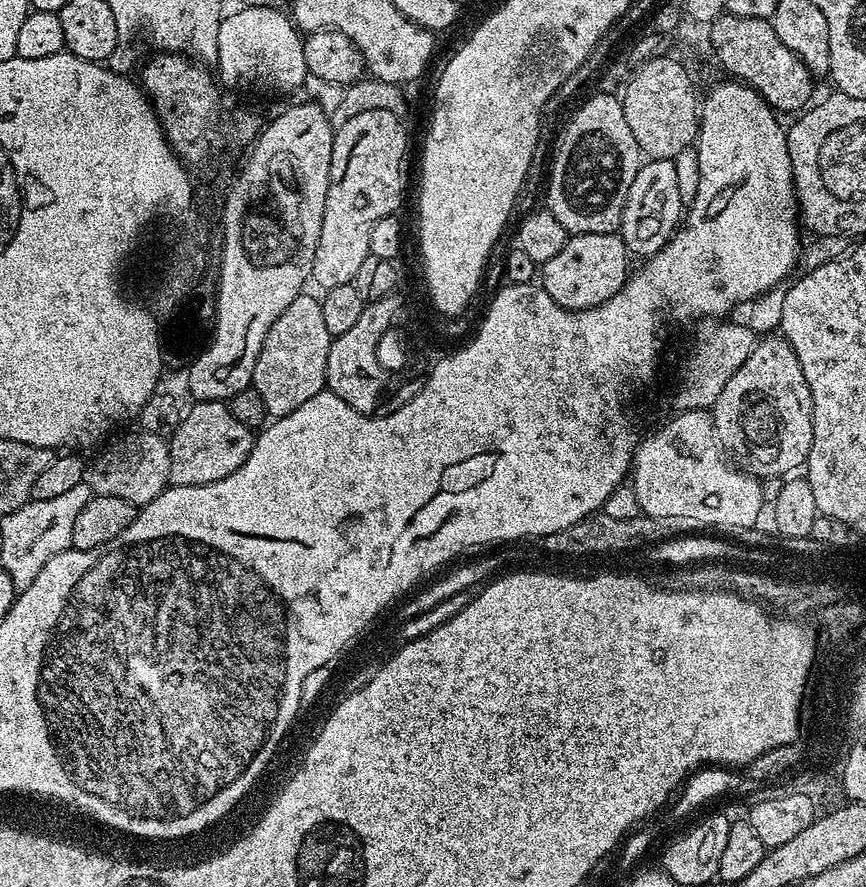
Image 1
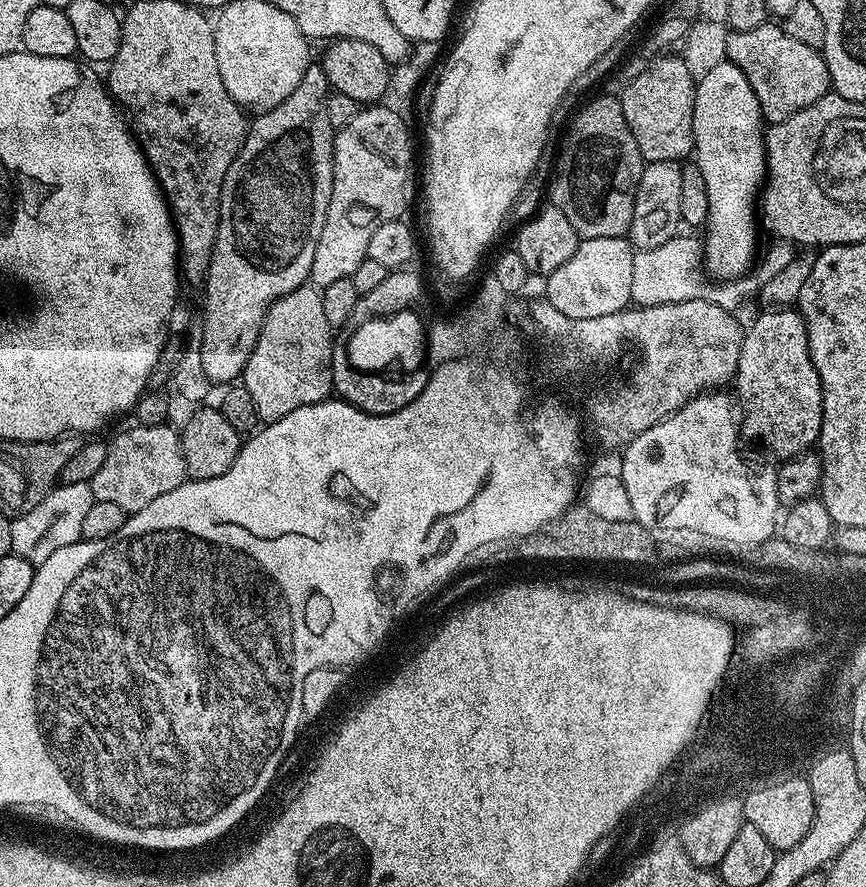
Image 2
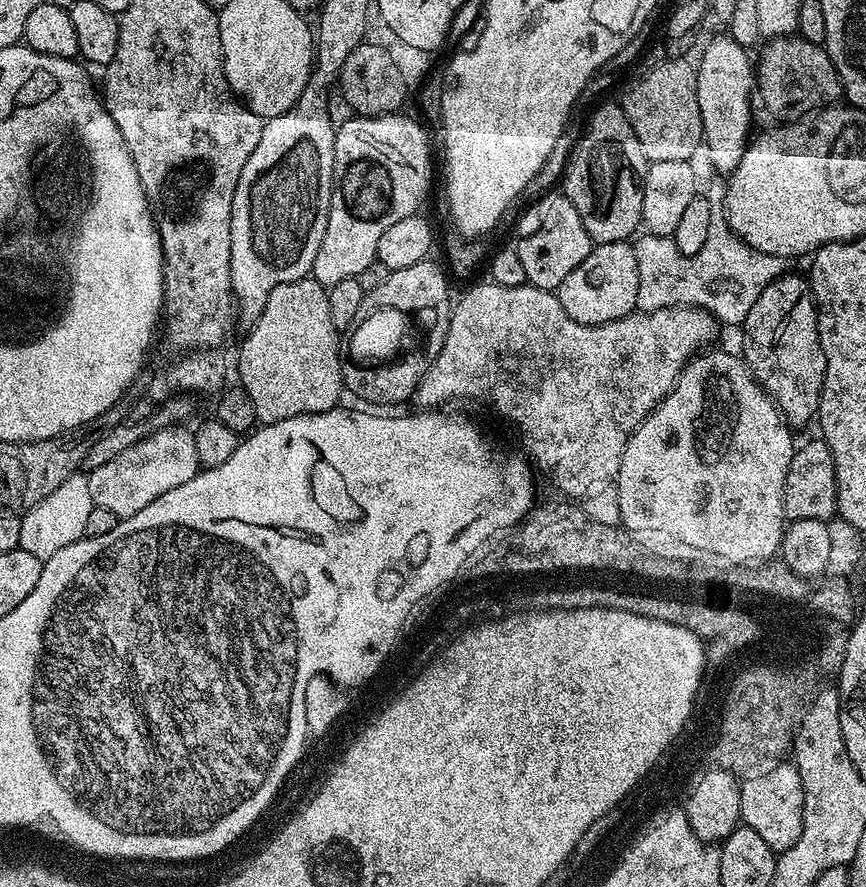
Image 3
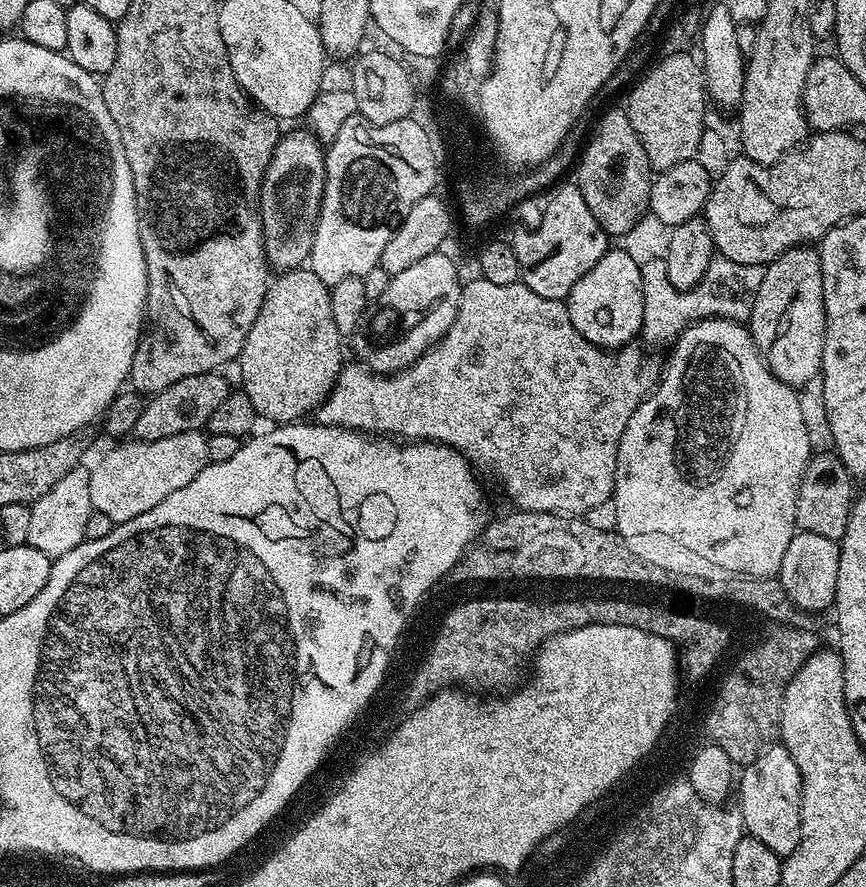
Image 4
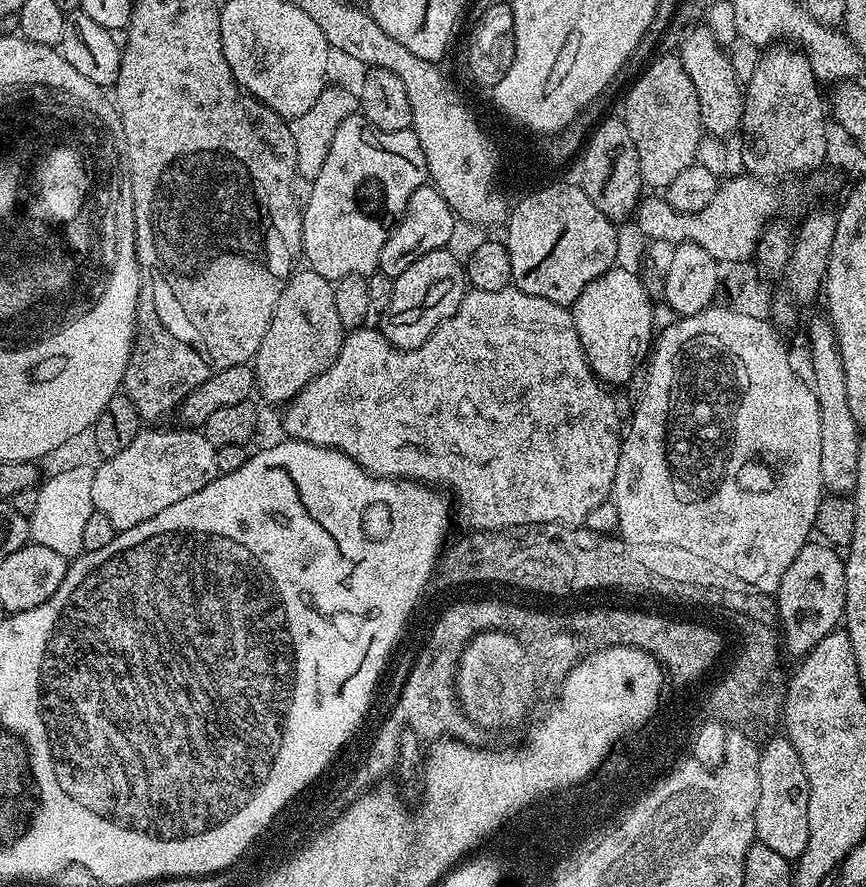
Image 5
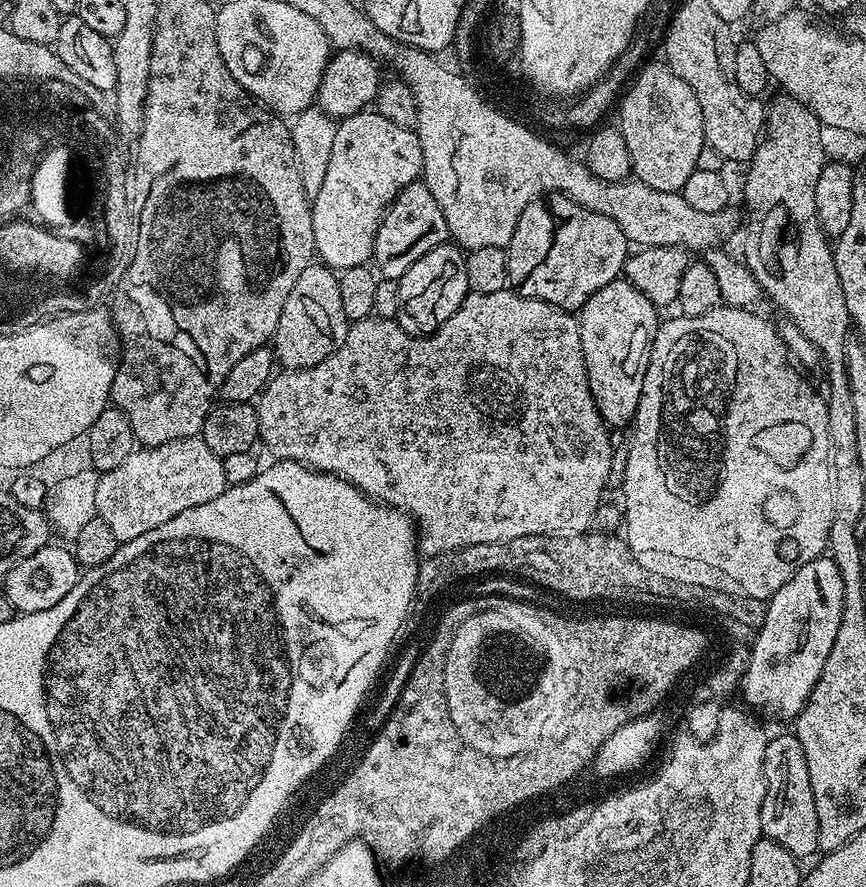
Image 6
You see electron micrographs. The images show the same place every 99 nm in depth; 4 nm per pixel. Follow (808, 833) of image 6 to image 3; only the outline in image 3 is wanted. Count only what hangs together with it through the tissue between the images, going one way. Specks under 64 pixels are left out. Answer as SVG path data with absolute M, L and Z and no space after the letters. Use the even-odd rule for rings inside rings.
M780 762L758 778L748 778L740 785L741 814L743 827L754 830L762 837L762 842L777 854L790 850L798 838L802 838L802 806L804 791L802 778L795 763Z

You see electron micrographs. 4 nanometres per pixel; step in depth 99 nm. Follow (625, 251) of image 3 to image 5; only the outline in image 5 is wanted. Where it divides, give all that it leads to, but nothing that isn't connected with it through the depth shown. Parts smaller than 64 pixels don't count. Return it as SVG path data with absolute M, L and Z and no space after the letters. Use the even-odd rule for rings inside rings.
M613 266L606 274L594 278L594 282L590 282L590 286L586 286L586 290L582 290L582 294L578 294L570 306L572 324L580 339L580 349L588 359L592 373L605 386L626 386L642 358L649 355L654 340L654 300L648 297L643 282L636 275L633 270Z

